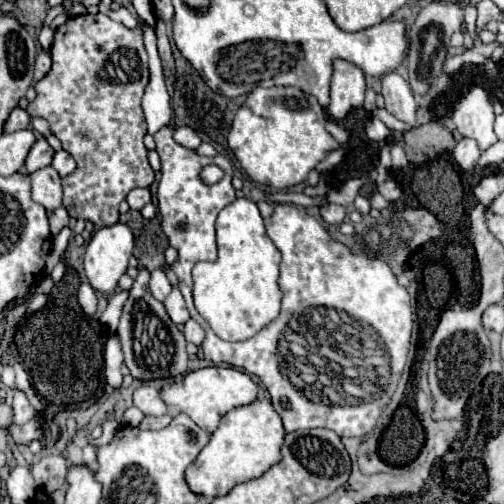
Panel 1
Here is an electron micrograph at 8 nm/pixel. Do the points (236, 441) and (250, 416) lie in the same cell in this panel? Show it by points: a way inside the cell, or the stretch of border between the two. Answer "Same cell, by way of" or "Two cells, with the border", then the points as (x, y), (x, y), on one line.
Same cell, by way of (239, 427)

